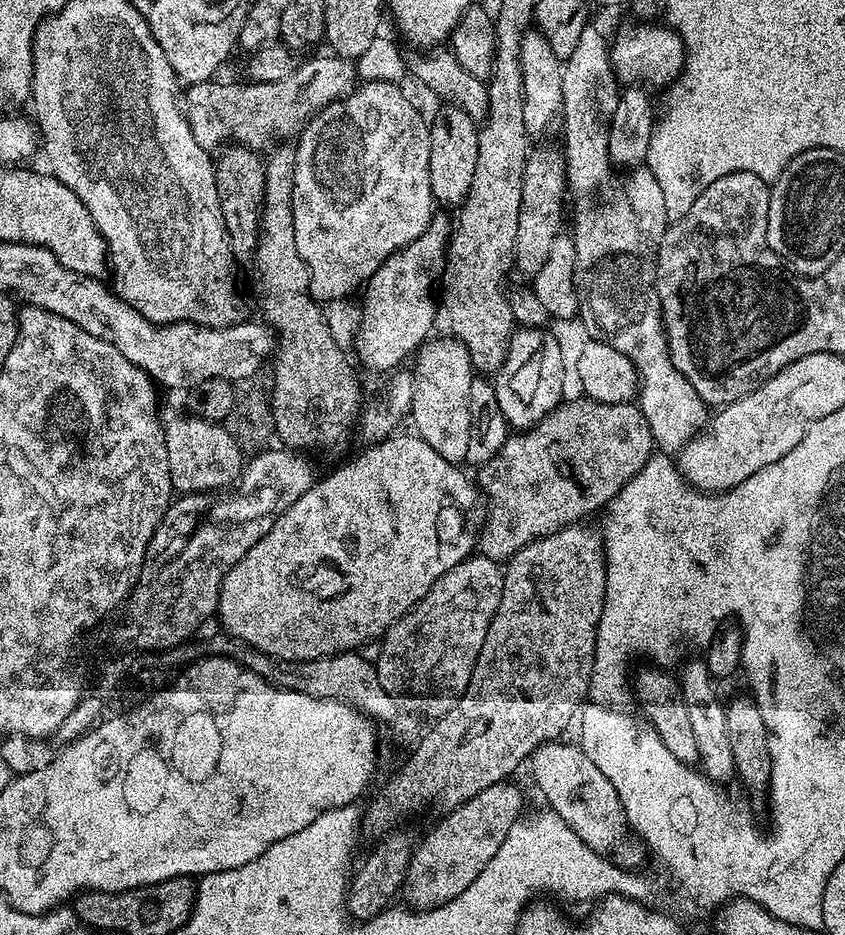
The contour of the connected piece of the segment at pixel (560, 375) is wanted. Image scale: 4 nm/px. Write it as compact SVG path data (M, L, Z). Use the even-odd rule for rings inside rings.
M517 327L508 339L504 365L494 383L498 406L513 429L531 427L556 408L564 392L564 352L555 334L544 328Z

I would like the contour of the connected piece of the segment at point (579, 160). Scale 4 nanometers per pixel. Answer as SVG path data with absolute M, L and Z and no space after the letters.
M589 26L582 30L582 38L578 38L578 46L574 46L574 54L570 54L566 63L563 65L562 71L562 120L564 116L564 144L562 143L562 151L564 153L564 165L568 168L568 186L567 191L576 199L576 216L574 218L574 230L572 237L575 242L575 288L576 297L579 300L578 318L587 327L587 332L593 341L597 343L612 345L614 350L618 350L622 354L626 354L632 359L635 364L639 377L642 379L638 390L638 407L642 415L646 418L646 422L652 431L652 439L655 447L661 453L679 454L684 451L688 441L697 435L698 430L703 429L710 420L709 405L704 403L690 382L680 373L679 370L672 364L672 355L668 353L668 334L664 326L664 311L660 308L660 299L658 298L658 290L656 289L656 259L658 258L658 250L660 243L664 237L664 232L668 229L670 223L666 214L666 198L662 198L662 186L658 186L658 178L654 178L654 174L647 166L636 166L631 169L629 176L615 176L612 173L614 161L611 153L608 150L608 128L612 124L614 118L614 110L620 101L621 89L616 88L616 79L618 73L612 67L612 54L610 51L609 41L604 41L604 36L600 32L595 32L595 27Z

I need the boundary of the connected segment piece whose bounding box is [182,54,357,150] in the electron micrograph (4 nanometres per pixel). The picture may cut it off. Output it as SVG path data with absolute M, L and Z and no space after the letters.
M335 54L327 55L316 56L313 60L306 61L305 64L303 61L293 70L290 78L278 78L278 82L216 84L217 81L211 79L204 80L201 84L187 85L182 92L182 111L194 138L198 138L198 146L216 150L225 142L232 141L243 144L245 148L260 150L263 144L269 143L268 145L271 145L281 138L295 137L317 112L321 112L327 104L339 100L341 96L345 95L357 79L357 73L351 59L344 59Z

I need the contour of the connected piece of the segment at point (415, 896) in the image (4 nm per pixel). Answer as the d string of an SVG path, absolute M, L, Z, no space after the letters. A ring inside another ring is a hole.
M505 782L482 790L482 794L474 794L470 802L453 812L443 813L437 819L440 821L425 834L424 841L412 848L402 887L403 903L417 912L428 912L458 898L458 894L486 870L486 862L498 854L502 842L506 842L510 830L521 819L523 808L523 794L512 782Z

